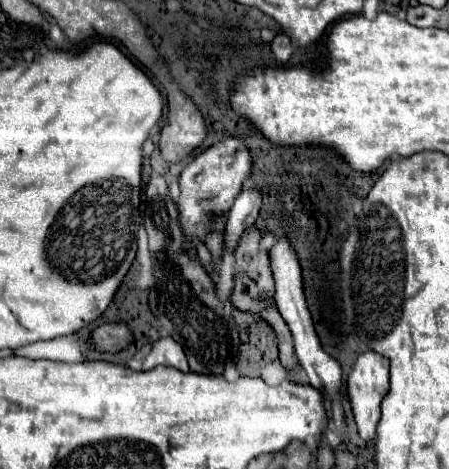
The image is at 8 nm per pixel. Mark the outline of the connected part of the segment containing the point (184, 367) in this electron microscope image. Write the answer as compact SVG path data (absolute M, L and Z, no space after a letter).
M163 337L153 343L151 353L143 359L143 369L153 369L157 365L167 365L167 367L177 367L179 371L189 371L187 357L183 353L183 347L175 343L171 337Z

